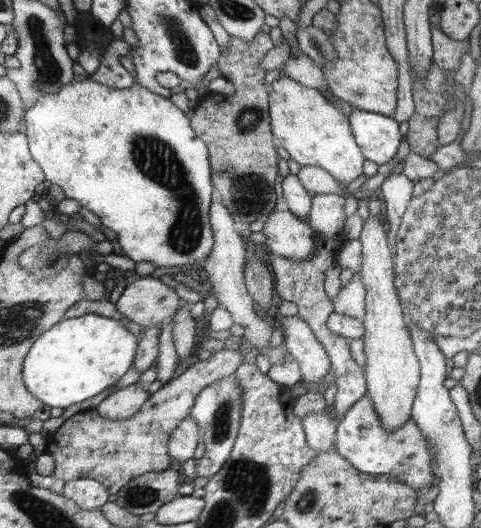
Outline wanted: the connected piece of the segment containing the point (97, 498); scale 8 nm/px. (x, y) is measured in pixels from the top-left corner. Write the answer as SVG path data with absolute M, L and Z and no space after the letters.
M79 478L61 486L62 494L73 500L82 510L101 509L110 502L109 487L90 478Z

